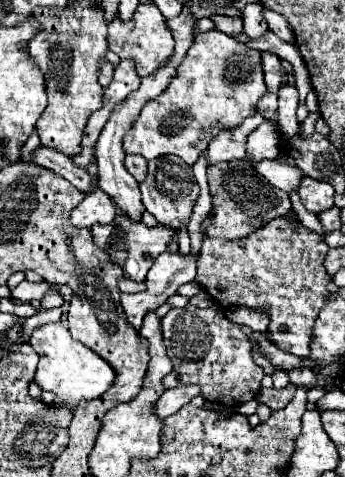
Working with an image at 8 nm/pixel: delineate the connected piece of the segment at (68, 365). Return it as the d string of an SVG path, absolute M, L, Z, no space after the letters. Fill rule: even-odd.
M61 324L39 326L31 334L29 344L39 354L39 366L37 366L35 382L43 390L53 392L61 402L69 404L71 408L75 408L81 400L99 398L115 380L115 370L111 370L111 366L107 366L107 362L103 362L103 358L99 358L93 350L89 350L81 342L73 340L69 330L63 328ZM53 328L55 328L55 332L53 332ZM57 330L59 330L59 334L57 334Z

